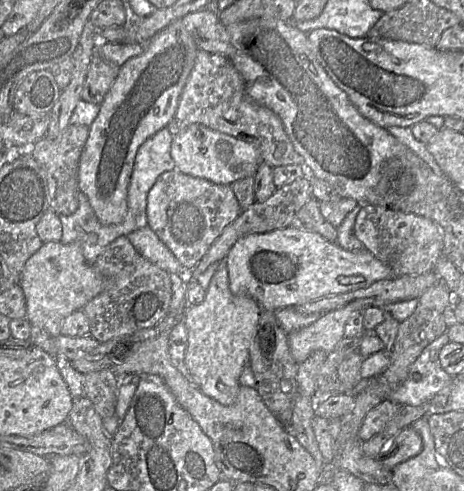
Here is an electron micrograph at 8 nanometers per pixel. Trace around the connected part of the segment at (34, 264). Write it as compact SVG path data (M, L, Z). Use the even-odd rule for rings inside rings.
M50 241L43 243L26 261L18 284L26 299L26 318L31 325L41 328L51 337L57 337L61 334L63 320L72 312L82 310L98 295L103 281L96 267L86 261L79 243Z

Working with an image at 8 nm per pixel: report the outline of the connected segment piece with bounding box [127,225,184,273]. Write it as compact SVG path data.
M147 225L127 235L134 248L146 259L168 273L184 273L180 262Z

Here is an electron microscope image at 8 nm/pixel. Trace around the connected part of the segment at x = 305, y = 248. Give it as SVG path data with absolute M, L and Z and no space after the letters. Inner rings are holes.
M293 227L246 235L232 246L225 261L230 291L234 295L247 294L256 300L262 310L273 312L283 307L299 306L323 297L366 288L376 281L394 277L392 269L365 248L345 250L319 233Z

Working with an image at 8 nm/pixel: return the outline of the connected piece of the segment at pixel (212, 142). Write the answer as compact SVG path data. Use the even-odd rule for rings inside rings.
M191 124L173 137L171 156L182 173L224 185L254 176L263 162L260 150L252 143L201 124Z

